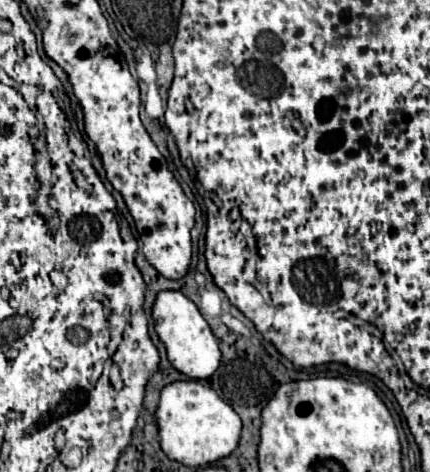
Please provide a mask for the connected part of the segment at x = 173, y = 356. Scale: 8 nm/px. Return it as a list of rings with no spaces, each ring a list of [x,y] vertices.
[[[173,290],[159,292],[153,306],[153,318],[155,330],[163,344],[167,346],[167,358],[179,372],[187,374],[193,380],[205,380],[219,368],[221,362],[219,340],[211,332],[207,320],[201,316],[197,306],[187,296]]]

